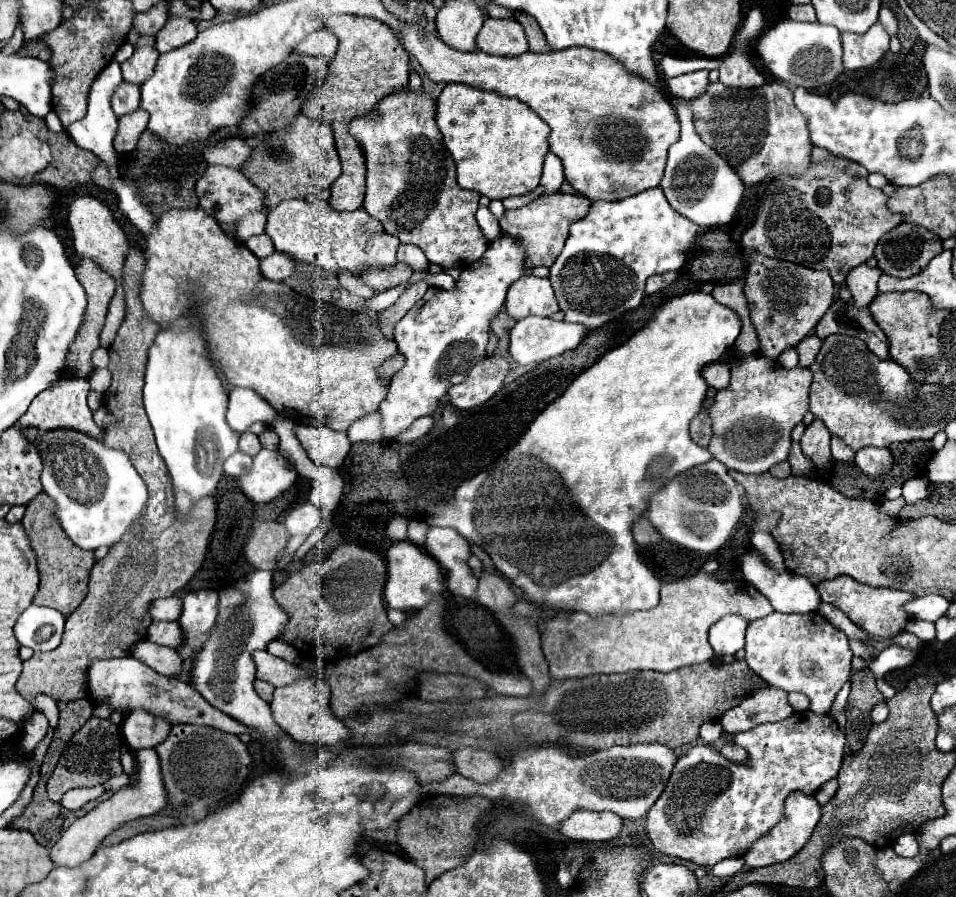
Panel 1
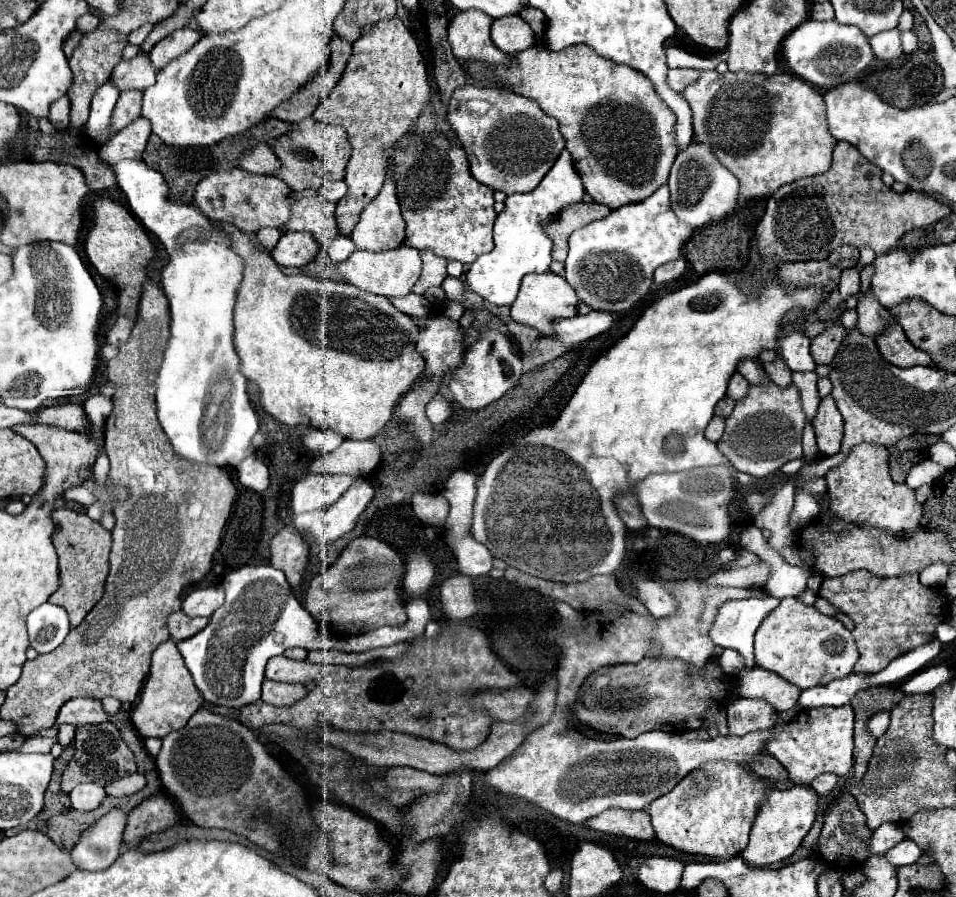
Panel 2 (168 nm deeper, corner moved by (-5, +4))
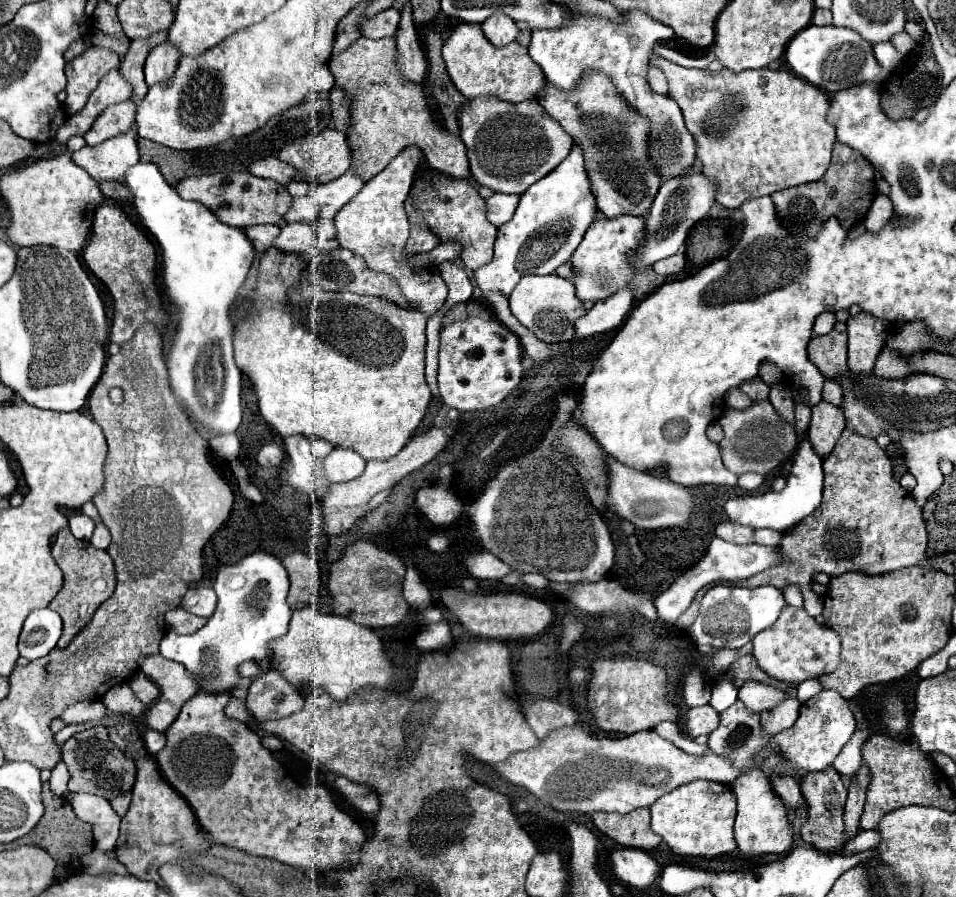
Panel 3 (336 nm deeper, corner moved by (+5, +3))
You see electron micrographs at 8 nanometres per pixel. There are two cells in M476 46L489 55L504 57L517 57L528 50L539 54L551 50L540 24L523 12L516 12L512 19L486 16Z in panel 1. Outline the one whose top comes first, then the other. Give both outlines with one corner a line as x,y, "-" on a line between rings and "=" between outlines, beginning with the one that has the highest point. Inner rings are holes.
516,12
515,18
525,31
530,51
541,54
548,53
551,50
541,30
540,24
536,22
536,19
533,19
532,16
523,12
=
486,16
483,27
476,36
477,50
489,55
517,57
529,50
522,25
516,18
492,18

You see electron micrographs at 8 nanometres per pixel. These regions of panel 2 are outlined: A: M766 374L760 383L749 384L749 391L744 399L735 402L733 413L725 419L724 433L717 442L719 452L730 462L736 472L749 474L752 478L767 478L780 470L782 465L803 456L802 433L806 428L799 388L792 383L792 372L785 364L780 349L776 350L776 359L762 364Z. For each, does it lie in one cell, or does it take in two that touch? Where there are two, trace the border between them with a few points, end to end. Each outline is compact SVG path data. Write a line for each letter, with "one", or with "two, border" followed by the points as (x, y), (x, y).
A: two, border (766, 374), (778, 386), (787, 386), (791, 381)

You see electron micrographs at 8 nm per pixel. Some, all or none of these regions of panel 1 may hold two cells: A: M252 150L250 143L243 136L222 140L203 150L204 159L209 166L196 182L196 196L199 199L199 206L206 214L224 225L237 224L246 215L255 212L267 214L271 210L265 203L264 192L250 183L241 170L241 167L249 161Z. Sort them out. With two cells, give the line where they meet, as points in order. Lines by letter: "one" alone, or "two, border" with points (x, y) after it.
A: two, border (209, 165), (219, 164), (240, 169)

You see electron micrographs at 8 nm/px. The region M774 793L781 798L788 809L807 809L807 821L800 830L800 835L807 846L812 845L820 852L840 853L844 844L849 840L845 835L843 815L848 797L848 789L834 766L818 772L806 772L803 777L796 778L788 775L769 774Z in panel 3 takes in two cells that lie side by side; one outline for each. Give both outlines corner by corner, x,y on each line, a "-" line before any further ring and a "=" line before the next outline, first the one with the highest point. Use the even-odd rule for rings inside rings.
834,766
818,772
806,772
799,778
802,794
807,801
807,821
800,830
800,835
807,846
812,845
820,852
832,854
840,853
844,844
849,840
845,835
843,815
848,797
848,789
=
772,773
769,774
769,779
774,793
781,798
788,809
808,809
807,801
800,788
799,778

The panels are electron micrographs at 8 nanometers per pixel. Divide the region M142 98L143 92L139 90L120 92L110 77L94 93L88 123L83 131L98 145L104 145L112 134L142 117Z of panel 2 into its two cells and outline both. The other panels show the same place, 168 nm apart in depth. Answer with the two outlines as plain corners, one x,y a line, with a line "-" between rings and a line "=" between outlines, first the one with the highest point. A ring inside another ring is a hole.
110,77
92,97
88,123
84,125
83,131
100,146
107,143
112,136
111,120
119,94
120,88
114,86
113,77
=
139,90
120,92
111,120
110,132
112,134
121,131
138,117
142,117
142,98
143,92

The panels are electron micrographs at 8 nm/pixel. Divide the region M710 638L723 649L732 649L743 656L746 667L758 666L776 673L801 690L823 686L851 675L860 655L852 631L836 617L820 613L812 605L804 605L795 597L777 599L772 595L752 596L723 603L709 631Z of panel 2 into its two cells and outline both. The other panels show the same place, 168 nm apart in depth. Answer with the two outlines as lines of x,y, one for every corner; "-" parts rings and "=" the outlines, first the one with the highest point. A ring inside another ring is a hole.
752,596
749,599
734,599
723,603
710,627
709,635
713,642
723,649
732,649
743,656
746,667
754,667
754,635
763,619
779,605
780,599
768,596
=
795,597
781,599
754,635
754,662
801,690
823,686
851,675
860,655
852,631
836,617
820,613

